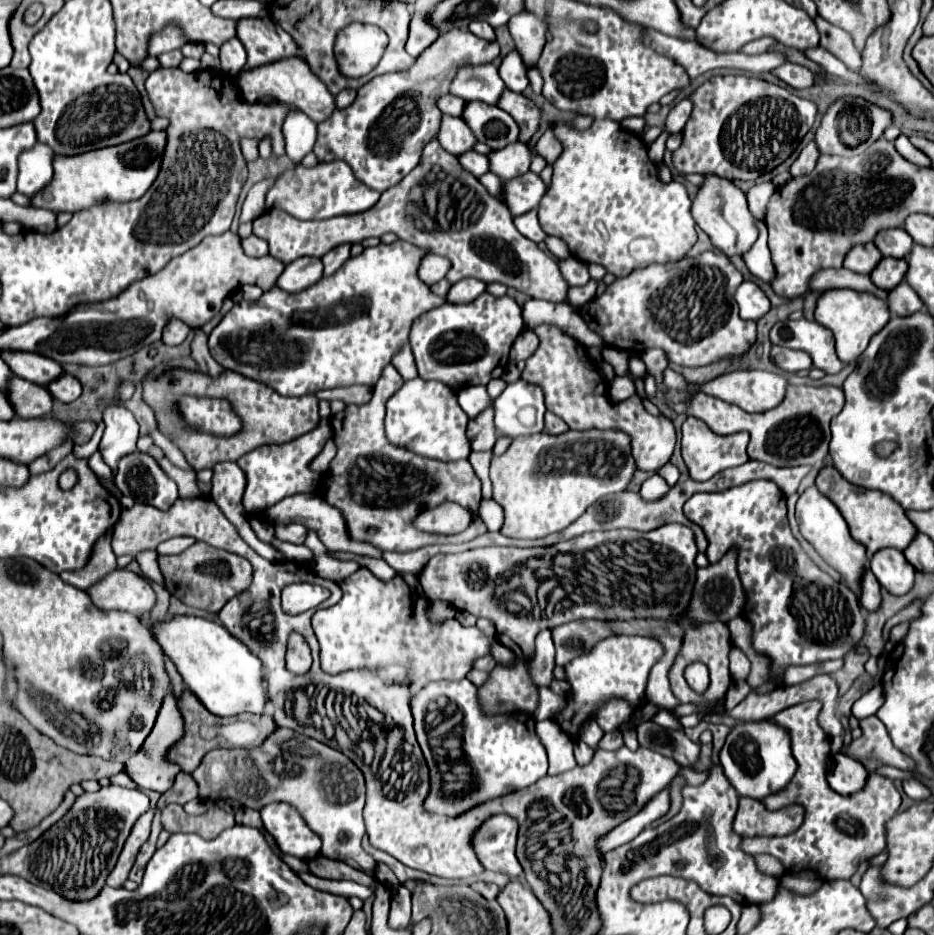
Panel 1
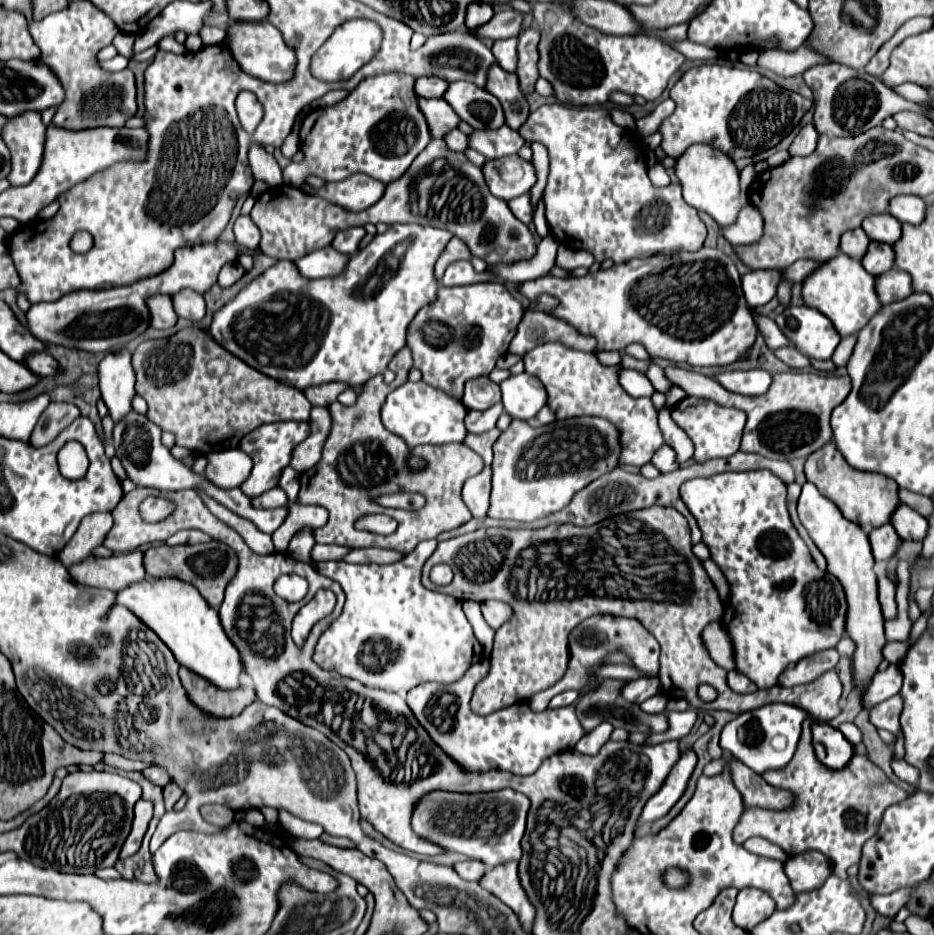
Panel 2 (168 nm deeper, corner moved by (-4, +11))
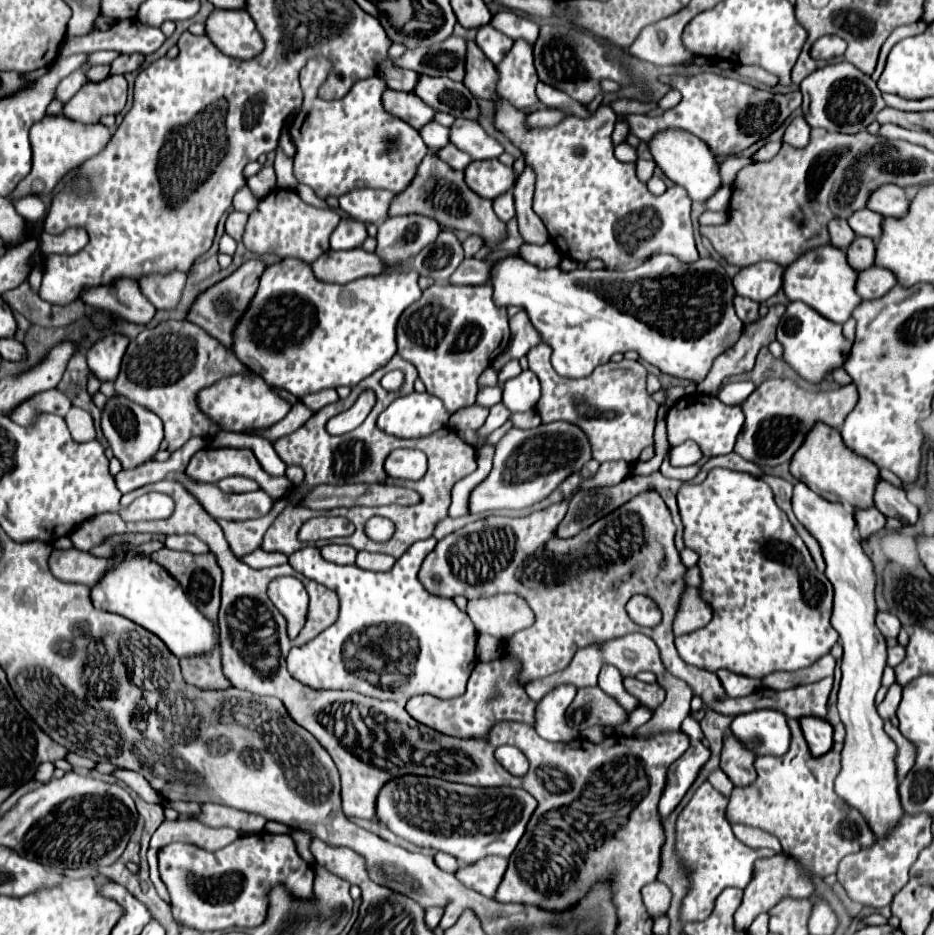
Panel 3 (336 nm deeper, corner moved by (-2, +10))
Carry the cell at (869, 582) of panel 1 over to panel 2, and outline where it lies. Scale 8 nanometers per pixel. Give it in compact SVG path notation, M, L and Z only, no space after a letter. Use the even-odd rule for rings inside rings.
M881 570L877 576L879 582L879 604L883 610L885 620L893 618L897 614L897 604L895 604L895 584L887 578L887 574Z

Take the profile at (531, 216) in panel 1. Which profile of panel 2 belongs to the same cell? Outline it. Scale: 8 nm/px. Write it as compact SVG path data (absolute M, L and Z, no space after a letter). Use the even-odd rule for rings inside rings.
M519 196L507 202L511 212L515 214L515 218L519 218L523 224L531 224L533 220L533 206L529 204L529 196Z

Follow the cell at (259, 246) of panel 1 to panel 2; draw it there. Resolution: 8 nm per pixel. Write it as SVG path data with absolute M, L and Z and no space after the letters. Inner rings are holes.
M239 216L235 222L235 240L247 248L259 248L259 240L261 240L261 232L259 228L253 224L253 220L249 216Z

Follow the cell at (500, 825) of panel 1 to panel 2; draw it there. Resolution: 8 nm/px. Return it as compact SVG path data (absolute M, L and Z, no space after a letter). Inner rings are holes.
M497 790L481 794L431 792L413 812L413 830L451 852L461 852L473 860L481 860L487 868L521 860L521 838L525 832L525 816L529 798L515 790Z

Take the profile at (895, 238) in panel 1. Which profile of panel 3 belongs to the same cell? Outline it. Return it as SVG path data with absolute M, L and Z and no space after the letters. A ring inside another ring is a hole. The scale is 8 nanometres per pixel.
M861 209L859 213L853 213L847 219L849 227L855 231L855 235L863 235L863 237L871 237L873 241L877 241L881 237L881 223L883 217L875 211L869 209Z

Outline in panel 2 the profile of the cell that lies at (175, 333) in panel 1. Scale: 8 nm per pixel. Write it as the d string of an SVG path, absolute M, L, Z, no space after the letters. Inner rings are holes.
M153 296L149 298L151 310L151 326L153 328L173 328L177 324L177 312L173 308L171 296Z

